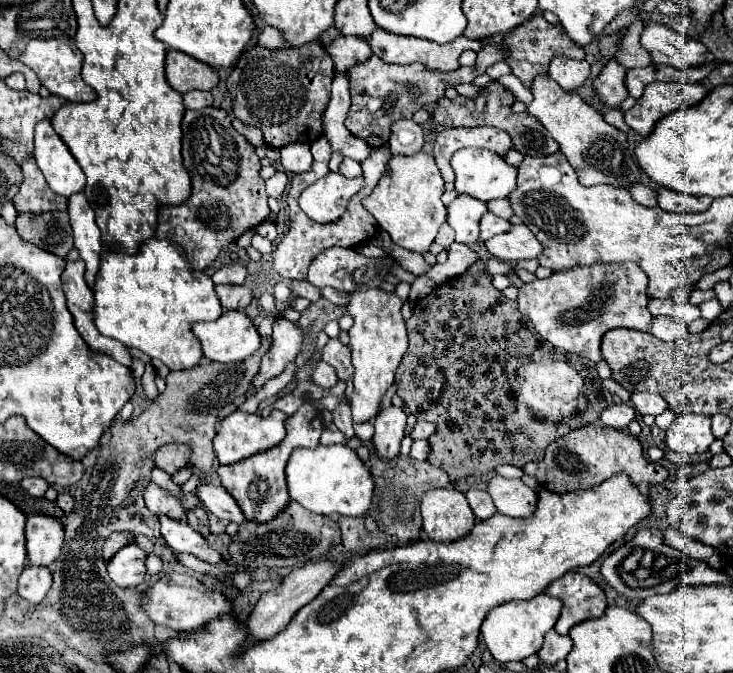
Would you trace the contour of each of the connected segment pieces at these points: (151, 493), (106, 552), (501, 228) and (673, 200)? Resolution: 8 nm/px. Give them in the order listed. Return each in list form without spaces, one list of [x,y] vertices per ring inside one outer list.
[[[151,482],[151,484],[145,488],[143,496],[145,496],[147,508],[149,508],[155,516],[169,516],[169,518],[173,518],[173,520],[181,520],[181,512],[185,512],[183,506],[181,506],[181,502],[179,502],[177,498],[173,498],[169,492],[165,492],[163,488],[159,488],[157,484]]]
[[[115,532],[115,534],[111,534],[105,540],[105,544],[103,544],[103,558],[105,558],[105,562],[109,562],[123,546],[127,546],[131,542],[133,542],[133,534],[127,534],[127,532]]]
[[[487,212],[483,218],[481,218],[481,240],[489,240],[501,232],[507,232],[511,228],[509,220],[503,220],[491,212]]]
[[[661,188],[659,192],[659,206],[663,210],[669,210],[669,212],[703,212],[711,206],[713,200],[701,200],[697,196],[687,196],[687,194],[679,194],[679,192],[673,192],[673,190],[667,190],[667,188]]]

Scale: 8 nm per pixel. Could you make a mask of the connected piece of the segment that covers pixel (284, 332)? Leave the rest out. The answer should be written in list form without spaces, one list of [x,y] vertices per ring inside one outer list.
[[[277,318],[273,324],[273,348],[263,356],[261,370],[251,380],[247,388],[247,398],[257,394],[263,384],[275,376],[279,376],[287,364],[295,360],[295,356],[301,350],[303,334],[295,322],[289,322],[285,318]]]

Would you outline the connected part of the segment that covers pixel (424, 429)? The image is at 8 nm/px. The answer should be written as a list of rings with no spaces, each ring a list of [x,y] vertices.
[[[417,422],[415,428],[413,428],[413,432],[409,436],[413,440],[417,440],[417,438],[429,438],[435,430],[437,430],[437,424],[433,424],[433,422]]]

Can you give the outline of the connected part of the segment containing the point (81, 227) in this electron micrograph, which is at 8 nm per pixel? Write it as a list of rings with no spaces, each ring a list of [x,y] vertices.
[[[83,192],[73,194],[69,198],[69,210],[67,212],[71,218],[75,248],[79,250],[81,260],[87,264],[85,280],[87,280],[89,288],[93,288],[97,272],[99,272],[99,264],[101,264],[101,254],[103,254],[103,244],[99,238],[97,222],[95,222],[95,212],[89,206]]]

